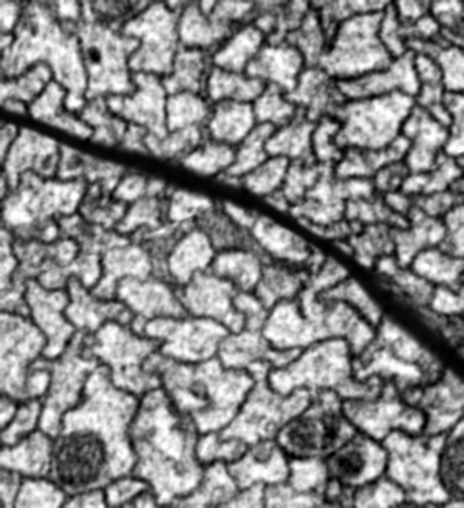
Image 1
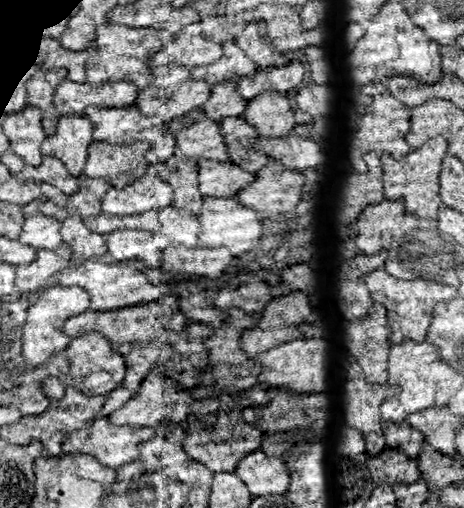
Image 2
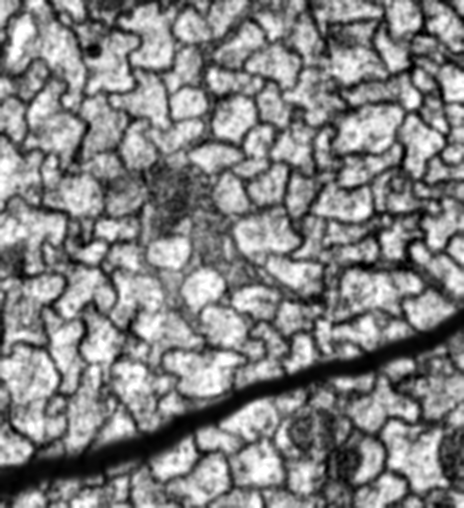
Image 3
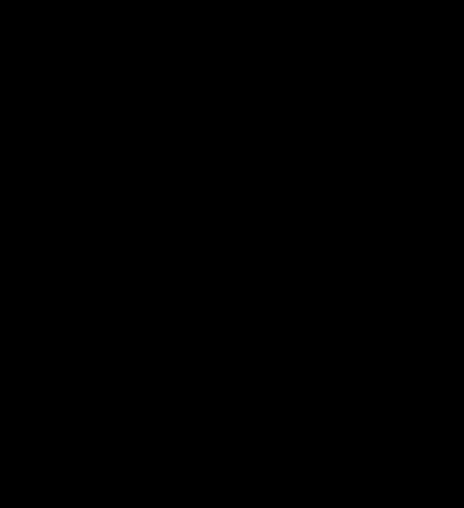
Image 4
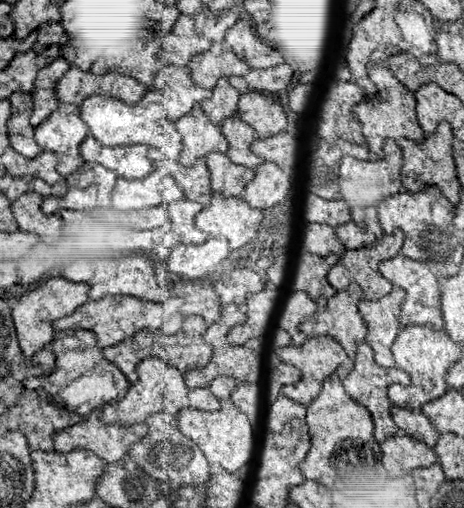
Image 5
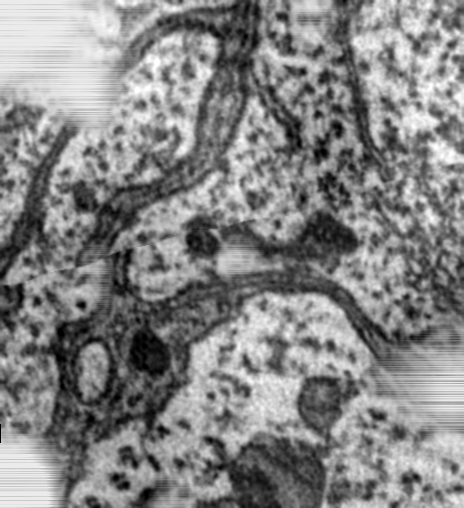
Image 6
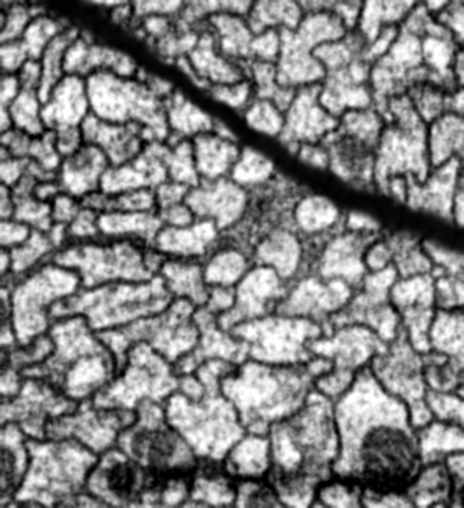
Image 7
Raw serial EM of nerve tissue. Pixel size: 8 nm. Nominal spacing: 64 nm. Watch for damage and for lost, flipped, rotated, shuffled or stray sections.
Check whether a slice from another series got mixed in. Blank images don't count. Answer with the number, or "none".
6

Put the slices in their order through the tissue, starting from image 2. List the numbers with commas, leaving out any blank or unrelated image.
2, 7, 5, 3, 1

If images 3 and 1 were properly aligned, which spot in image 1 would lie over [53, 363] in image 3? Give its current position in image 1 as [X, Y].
[37, 333]

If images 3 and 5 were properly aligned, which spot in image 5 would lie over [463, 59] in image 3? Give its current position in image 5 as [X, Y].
[14, 43]

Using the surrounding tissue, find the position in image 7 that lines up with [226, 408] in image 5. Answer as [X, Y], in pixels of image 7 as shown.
[210, 391]

